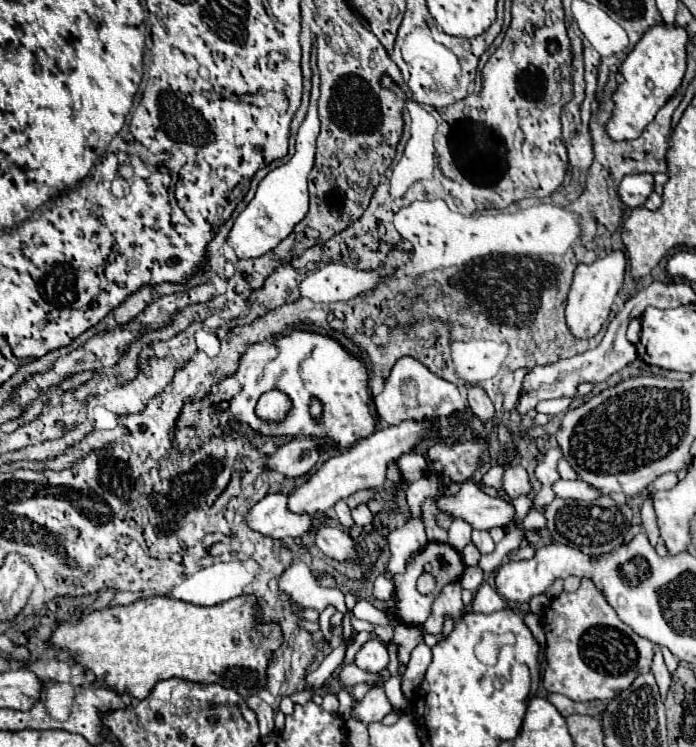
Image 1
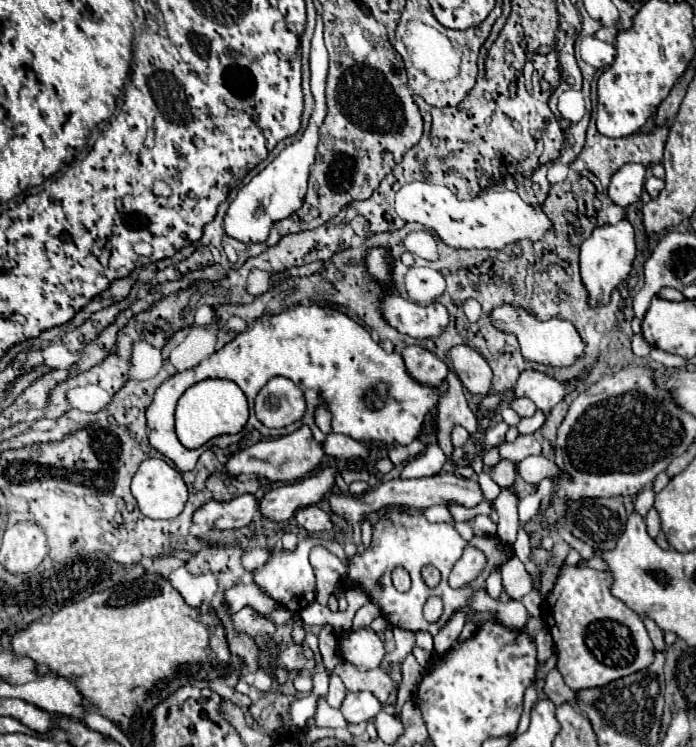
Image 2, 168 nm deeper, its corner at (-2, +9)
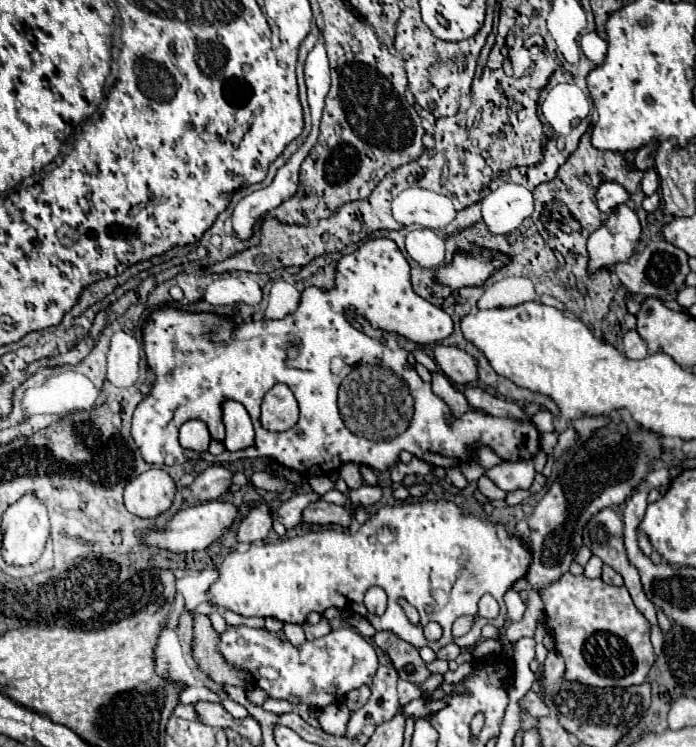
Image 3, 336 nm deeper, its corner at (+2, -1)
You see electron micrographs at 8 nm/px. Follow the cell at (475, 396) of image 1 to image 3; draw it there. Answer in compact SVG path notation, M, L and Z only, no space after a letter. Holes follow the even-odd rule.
M442 344L434 346L434 362L444 372L444 376L448 376L448 380L454 384L466 386L478 380L476 360L456 346L442 346Z

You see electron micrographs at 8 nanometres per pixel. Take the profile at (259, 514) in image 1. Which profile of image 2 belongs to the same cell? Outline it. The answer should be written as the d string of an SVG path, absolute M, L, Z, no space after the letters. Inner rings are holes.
M244 494L232 502L206 502L194 514L194 524L210 524L214 528L242 528L260 514L260 502L254 494Z

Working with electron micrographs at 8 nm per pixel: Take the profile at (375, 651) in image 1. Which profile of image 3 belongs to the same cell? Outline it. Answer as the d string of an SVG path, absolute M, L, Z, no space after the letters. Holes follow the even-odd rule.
M228 626L220 634L216 650L230 666L250 672L254 684L260 686L268 698L288 700L294 706L306 704L312 712L344 702L344 696L350 690L370 686L378 670L376 650L354 628L332 628L322 638L294 646L288 640L280 640L266 628ZM268 670L274 674L268 676Z

